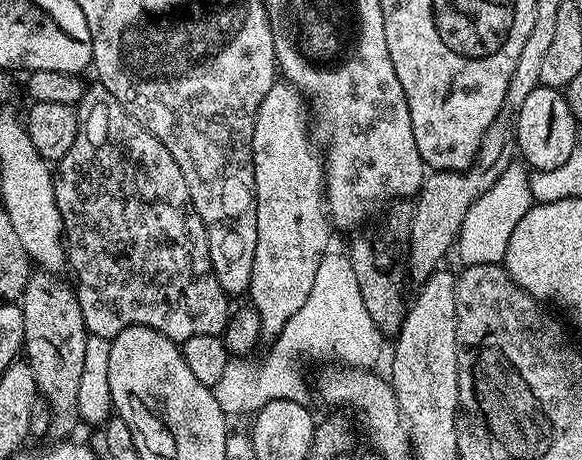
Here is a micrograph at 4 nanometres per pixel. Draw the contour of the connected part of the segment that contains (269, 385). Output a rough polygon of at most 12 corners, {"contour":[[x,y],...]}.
{"contour":[[347,253],[322,256],[306,304],[261,362],[233,357],[212,394],[226,416],[307,399],[300,358],[372,368]]}

